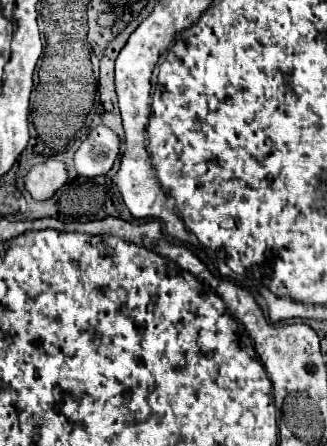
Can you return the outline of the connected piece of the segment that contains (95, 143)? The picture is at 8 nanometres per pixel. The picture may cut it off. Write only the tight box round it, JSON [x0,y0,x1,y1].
[75,126,119,178]

